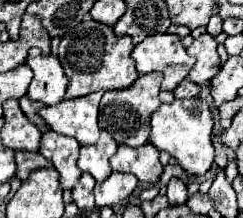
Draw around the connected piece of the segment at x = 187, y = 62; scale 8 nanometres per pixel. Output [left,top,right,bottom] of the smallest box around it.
[131,34,195,90]

